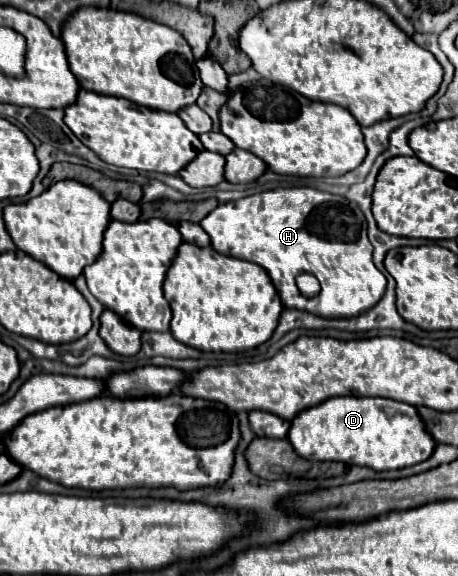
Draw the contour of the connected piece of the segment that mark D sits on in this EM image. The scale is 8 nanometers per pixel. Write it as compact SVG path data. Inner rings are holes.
M338 396L302 410L292 422L288 440L298 456L306 460L334 460L368 466L372 470L394 470L424 462L436 442L424 430L414 406L388 398Z

